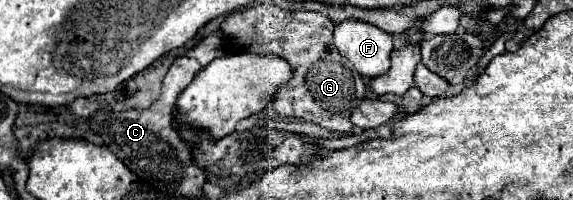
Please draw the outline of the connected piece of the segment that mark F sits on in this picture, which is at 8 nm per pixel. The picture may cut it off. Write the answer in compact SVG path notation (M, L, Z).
M344 20L336 24L334 44L362 76L376 78L390 70L392 36L368 22Z

